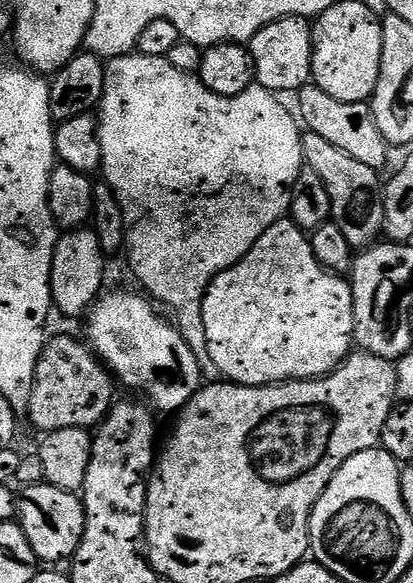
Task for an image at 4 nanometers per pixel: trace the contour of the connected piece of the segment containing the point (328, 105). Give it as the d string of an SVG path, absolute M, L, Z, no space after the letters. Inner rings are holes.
M315 84L304 86L298 92L298 98L298 118L306 127L307 133L322 136L329 144L334 144L334 148L342 148L346 156L354 156L354 160L361 164L370 164L370 168L378 172L383 171L383 166L388 162L390 144L382 136L368 102L334 100L334 96L322 92L322 88Z

